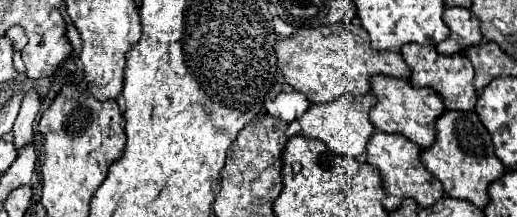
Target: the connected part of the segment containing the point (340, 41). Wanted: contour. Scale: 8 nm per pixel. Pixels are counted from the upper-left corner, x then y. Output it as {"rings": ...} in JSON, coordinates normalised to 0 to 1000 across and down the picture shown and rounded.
{"rings":[[[685,97],[580,124],[569,161],[534,189],[530,226],[553,382],[565,410],[588,429],[603,475],[634,475],[662,438],[708,438],[716,419],[720,346],[750,346],[770,364],[793,355],[793,318],[785,309],[778,253],[762,235],[720,226],[708,134]]]}

